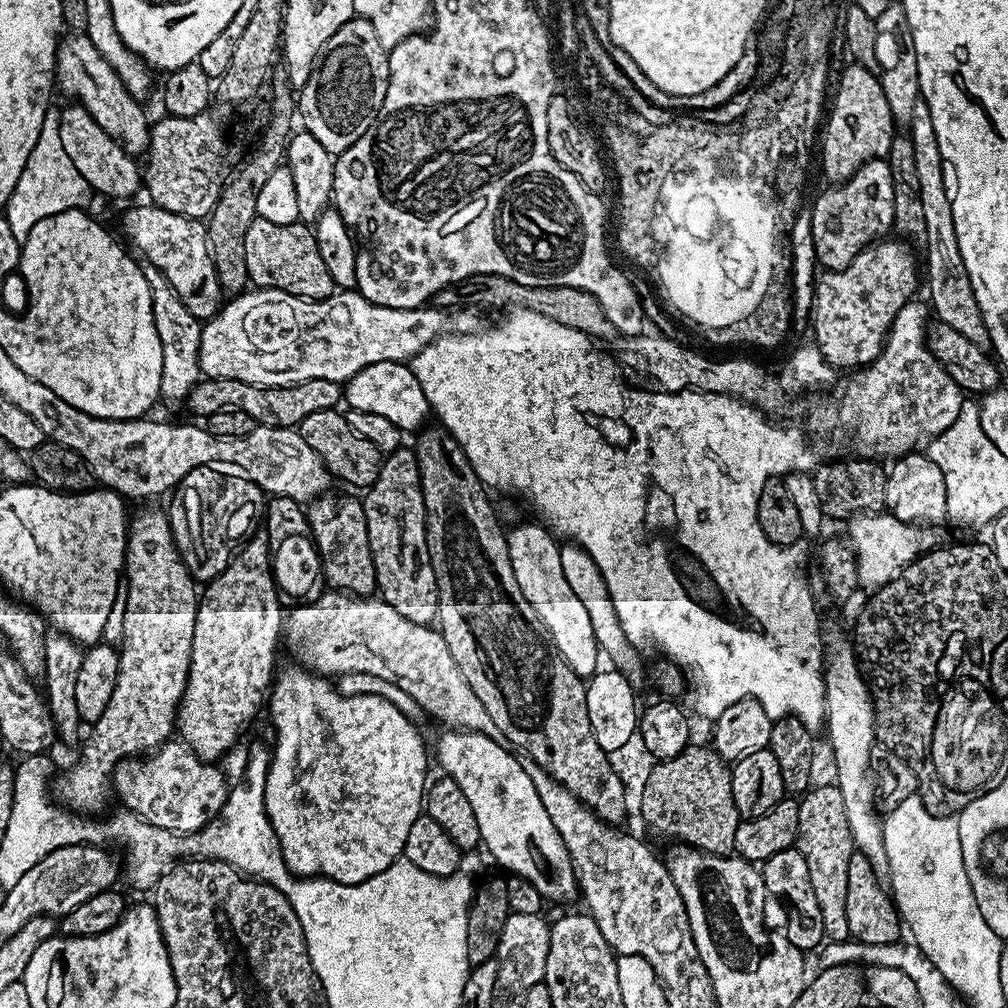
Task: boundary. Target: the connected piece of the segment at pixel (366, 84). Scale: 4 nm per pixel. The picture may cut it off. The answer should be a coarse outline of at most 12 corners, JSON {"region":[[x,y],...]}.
{"region":[[347,20],[298,89],[303,131],[339,154],[372,127],[388,52]]}

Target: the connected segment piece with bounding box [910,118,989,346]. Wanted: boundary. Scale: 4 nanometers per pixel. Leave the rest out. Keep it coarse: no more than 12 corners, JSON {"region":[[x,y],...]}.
{"region":[[931,123],[910,143],[928,231],[936,320],[989,343],[954,226]]}

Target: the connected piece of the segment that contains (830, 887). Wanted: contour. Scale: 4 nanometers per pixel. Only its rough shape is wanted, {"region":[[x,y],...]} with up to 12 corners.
{"region":[[836,784],[799,801],[798,847],[829,941],[849,939],[854,843]]}

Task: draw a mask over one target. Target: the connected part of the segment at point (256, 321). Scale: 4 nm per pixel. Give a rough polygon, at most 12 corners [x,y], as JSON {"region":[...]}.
{"region":[[245,290],[200,330],[209,380],[347,382],[411,361],[432,306]]}

